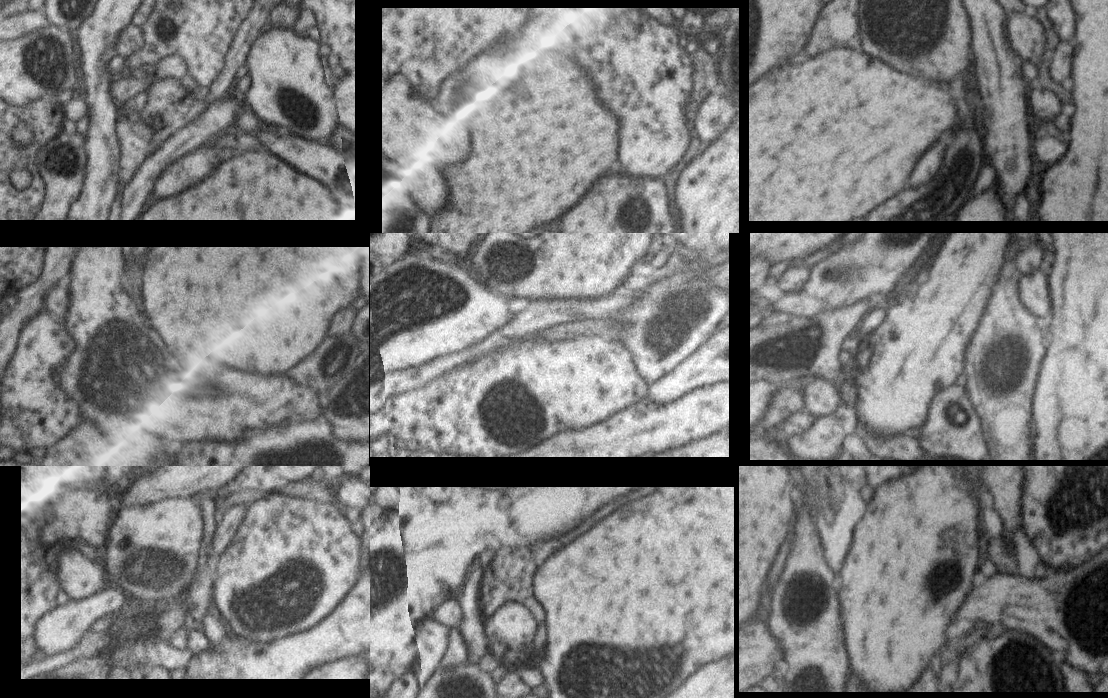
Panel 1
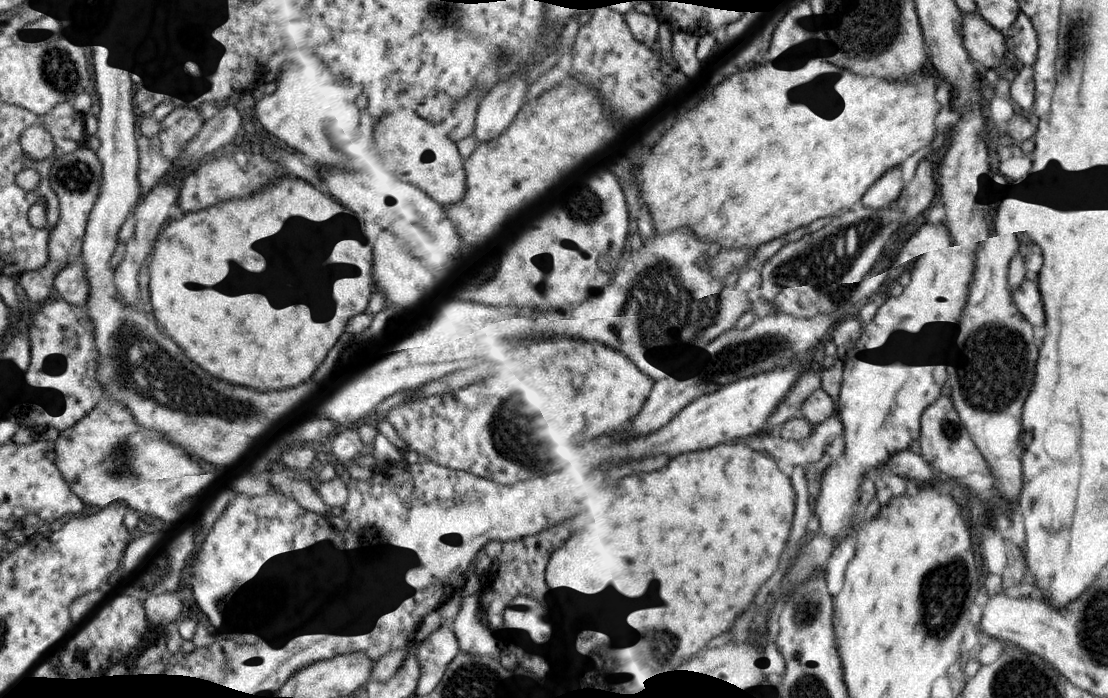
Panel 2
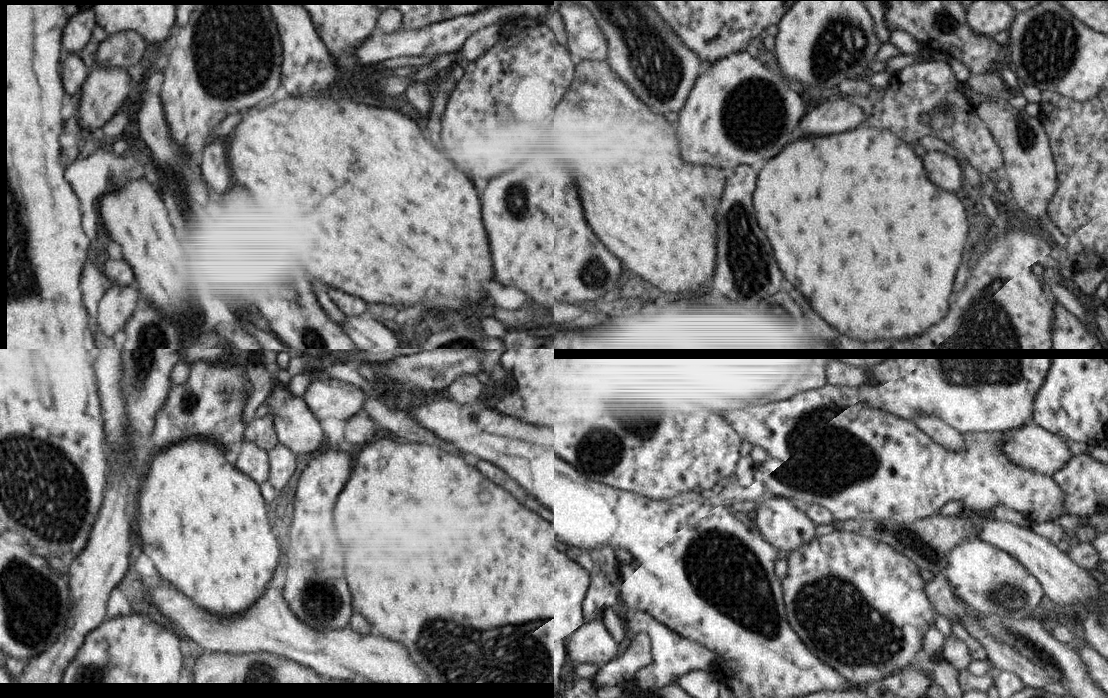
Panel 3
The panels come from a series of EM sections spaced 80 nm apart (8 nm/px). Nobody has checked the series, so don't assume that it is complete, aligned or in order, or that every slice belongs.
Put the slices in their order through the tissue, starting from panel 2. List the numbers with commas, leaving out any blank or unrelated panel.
2, 1, 3

